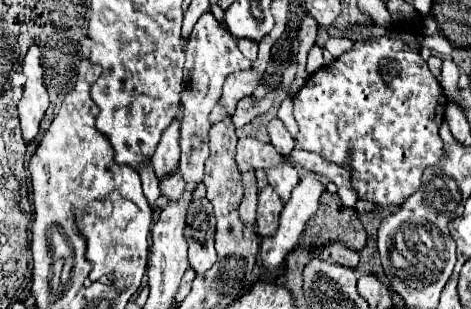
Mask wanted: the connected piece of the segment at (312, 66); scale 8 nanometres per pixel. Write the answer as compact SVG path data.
M315 44L308 55L307 71L312 75L322 66L324 66L323 48Z

